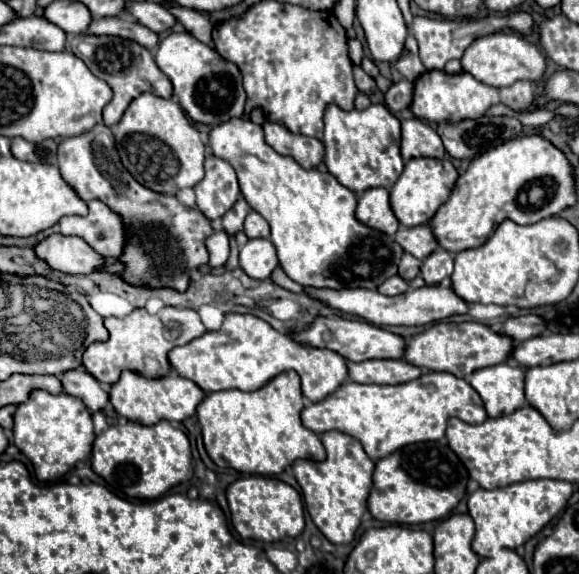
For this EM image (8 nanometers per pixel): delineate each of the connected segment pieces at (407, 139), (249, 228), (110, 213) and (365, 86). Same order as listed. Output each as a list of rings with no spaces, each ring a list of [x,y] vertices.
[[[417,117],[403,119],[401,135],[403,135],[401,155],[405,161],[413,157],[435,157],[435,159],[445,157],[445,147],[443,147],[441,137],[425,121]]]
[[[249,211],[247,219],[245,219],[245,225],[243,225],[243,233],[249,239],[255,239],[255,237],[267,239],[269,237],[269,223],[257,211]]]
[[[89,201],[89,213],[85,217],[71,215],[59,221],[59,233],[85,239],[103,257],[121,257],[127,243],[127,227],[119,213],[109,209],[103,201]]]
[[[359,65],[353,67],[353,77],[355,77],[355,85],[357,85],[359,91],[363,91],[363,93],[367,93],[367,95],[375,91],[375,81],[373,81],[373,77],[369,77]]]

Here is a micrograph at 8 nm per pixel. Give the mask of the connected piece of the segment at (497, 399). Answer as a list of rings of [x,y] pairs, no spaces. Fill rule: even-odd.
[[[499,363],[477,369],[469,377],[471,387],[481,395],[489,417],[503,417],[527,405],[525,371],[515,363]]]

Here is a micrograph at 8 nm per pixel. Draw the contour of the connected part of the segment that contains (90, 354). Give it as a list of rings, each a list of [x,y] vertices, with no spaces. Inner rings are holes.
[[[163,307],[155,315],[149,315],[145,309],[135,309],[125,319],[107,317],[105,325],[111,335],[109,341],[107,343],[91,343],[91,347],[87,347],[87,351],[83,355],[83,365],[97,381],[107,383],[107,385],[117,383],[125,369],[141,373],[143,357],[157,359],[161,363],[163,375],[167,375],[171,371],[171,365],[167,359],[169,351],[177,345],[187,345],[189,341],[201,337],[207,331],[205,325],[201,323],[197,311],[181,309],[181,307]]]

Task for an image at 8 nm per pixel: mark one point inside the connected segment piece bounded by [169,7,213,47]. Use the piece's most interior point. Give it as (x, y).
(196, 23)

